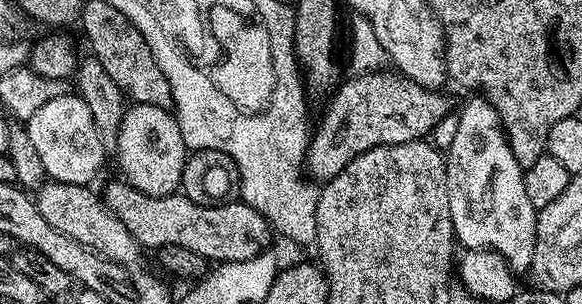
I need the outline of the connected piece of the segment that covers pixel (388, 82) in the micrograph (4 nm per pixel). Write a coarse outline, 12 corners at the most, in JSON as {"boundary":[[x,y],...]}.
{"boundary":[[385,69],[333,91],[304,164],[330,181],[372,148],[425,139],[445,93]]}

